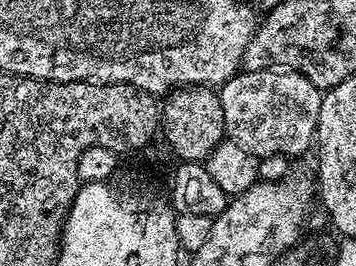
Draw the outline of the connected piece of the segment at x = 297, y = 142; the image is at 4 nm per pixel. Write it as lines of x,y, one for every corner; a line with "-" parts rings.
291,69
241,70
218,92
224,111
225,134
253,155
284,155
294,159
311,148
323,92
304,74

